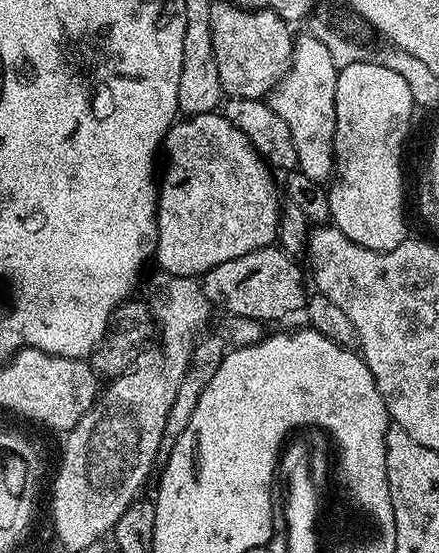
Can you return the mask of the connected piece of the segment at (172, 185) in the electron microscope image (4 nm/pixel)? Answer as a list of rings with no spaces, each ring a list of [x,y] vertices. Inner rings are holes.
[[[221,111],[205,112],[199,116],[179,119],[170,128],[170,133],[164,141],[164,156],[166,152],[166,177],[161,177],[160,191],[156,196],[156,219],[158,222],[158,247],[156,249],[156,261],[163,268],[166,276],[193,276],[201,277],[212,266],[220,266],[220,262],[228,262],[232,258],[240,258],[240,254],[248,254],[252,250],[271,247],[279,239],[279,189],[276,187],[272,169],[258,151],[250,145],[250,140],[226,117]]]

